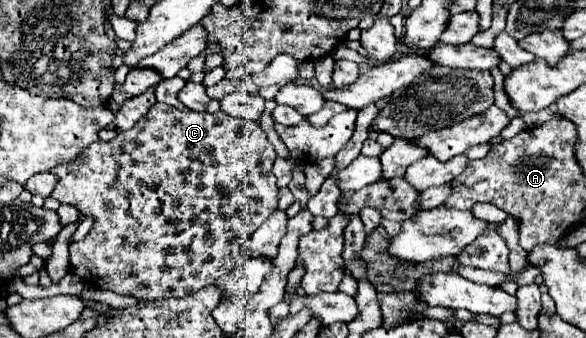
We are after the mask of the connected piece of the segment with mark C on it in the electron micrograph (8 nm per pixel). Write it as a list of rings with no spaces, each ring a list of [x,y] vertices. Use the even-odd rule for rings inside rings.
[[[157,102],[149,110],[149,114],[145,114],[145,118],[141,118],[141,122],[137,122],[137,126],[133,126],[133,130],[121,132],[109,142],[97,140],[77,160],[73,160],[69,164],[61,164],[61,166],[51,170],[59,178],[59,184],[57,184],[57,188],[53,190],[51,196],[57,198],[59,202],[67,202],[67,204],[77,206],[79,212],[83,212],[85,216],[95,218],[95,224],[89,230],[89,234],[83,240],[73,242],[69,246],[71,272],[81,276],[85,280],[85,284],[89,284],[93,288],[105,288],[105,290],[113,290],[117,294],[131,294],[131,296],[135,296],[137,300],[143,300],[143,302],[145,300],[169,298],[169,296],[183,298],[183,296],[189,296],[189,294],[209,286],[213,280],[217,280],[219,276],[231,272],[233,268],[237,268],[245,262],[245,242],[247,242],[247,238],[277,208],[279,188],[275,184],[273,162],[275,162],[273,144],[267,140],[267,136],[261,130],[259,122],[247,122],[243,118],[233,118],[231,114],[227,114],[223,110],[219,110],[217,114],[205,114],[205,112],[197,112],[197,110],[177,110],[173,106],[165,106],[165,104]]]

